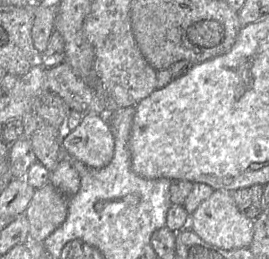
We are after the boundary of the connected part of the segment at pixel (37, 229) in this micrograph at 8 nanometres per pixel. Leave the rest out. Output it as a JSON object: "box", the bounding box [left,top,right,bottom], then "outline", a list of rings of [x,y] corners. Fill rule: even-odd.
{"box":[25,181,68,243],"outline":[[[49,181],[35,190],[25,215],[29,221],[29,239],[43,243],[66,220],[68,197]]]}

